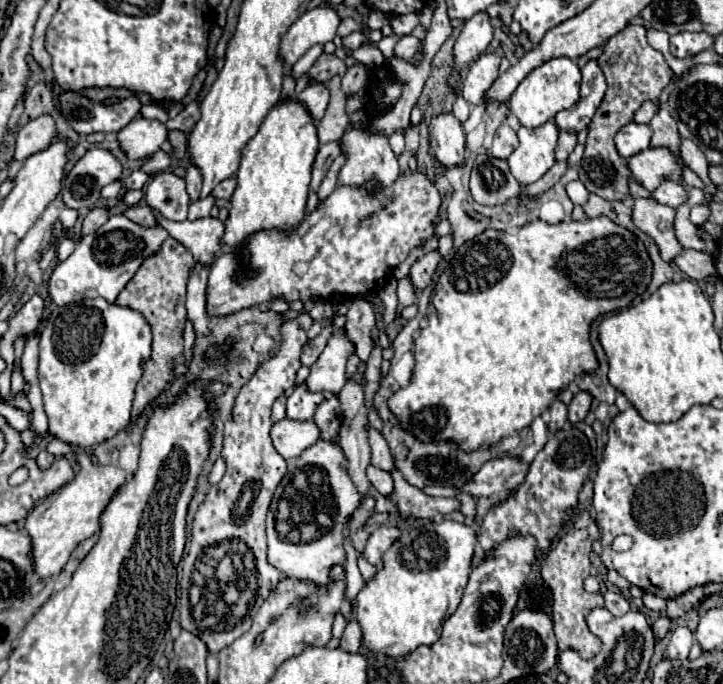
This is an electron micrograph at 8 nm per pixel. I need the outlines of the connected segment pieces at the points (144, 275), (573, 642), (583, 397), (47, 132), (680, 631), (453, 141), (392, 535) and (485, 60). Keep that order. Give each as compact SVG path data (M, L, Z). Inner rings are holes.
M166 238L162 244L162 252L146 258L144 264L138 268L138 272L134 274L134 278L126 284L126 288L116 298L118 304L142 312L154 332L152 358L146 362L144 374L136 386L132 416L138 416L144 410L144 406L148 406L164 388L168 388L172 380L172 370L170 370L172 358L176 358L184 350L182 330L186 322L184 302L186 302L186 276L190 274L190 264L194 264L190 250L174 238Z
M582 512L578 516L578 520L572 524L572 530L566 532L558 540L558 544L552 552L548 552L546 560L542 562L542 570L540 570L544 582L550 586L552 596L554 596L552 620L554 620L558 648L560 650L578 648L584 658L594 658L602 648L600 638L588 630L586 616L590 614L592 608L604 606L604 598L600 594L588 594L582 588L582 582L590 574L590 558L588 556L592 552L592 542L598 538L600 538L600 532L598 532L598 526L594 524L594 518L590 516L590 512Z
M580 390L578 394L574 394L574 398L572 398L570 406L568 406L568 420L572 424L584 420L586 414L588 414L588 410L590 410L590 404L592 404L592 396L588 392Z
M40 116L36 120L30 120L26 126L18 130L14 160L24 162L28 156L46 150L54 138L56 138L56 122L52 116Z
M676 628L670 632L670 640L666 644L666 658L670 660L686 660L692 646L692 632L688 628Z
M440 112L434 116L428 124L428 136L430 136L430 148L434 150L434 156L444 164L446 168L460 164L464 160L464 132L462 124L454 118L450 112Z
M376 524L376 526L372 526L370 528L370 538L368 538L366 546L364 546L364 558L370 564L374 564L374 566L382 564L382 554L392 546L392 542L398 536L400 536L400 530L395 526L388 524ZM379 525L380 528L377 528Z
M482 54L474 64L470 64L464 86L462 86L462 98L468 100L472 106L476 106L486 90L492 86L492 82L498 78L500 68L500 56L498 54Z

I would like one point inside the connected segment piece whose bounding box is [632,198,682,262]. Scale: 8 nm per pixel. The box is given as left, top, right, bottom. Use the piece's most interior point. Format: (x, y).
(656, 220)

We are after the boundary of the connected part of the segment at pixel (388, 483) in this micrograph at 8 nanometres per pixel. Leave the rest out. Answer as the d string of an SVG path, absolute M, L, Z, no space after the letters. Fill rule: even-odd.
M372 464L368 466L368 480L372 482L372 486L382 494L382 496L391 497L394 492L392 486L392 476L390 472L384 472L380 468L374 468Z

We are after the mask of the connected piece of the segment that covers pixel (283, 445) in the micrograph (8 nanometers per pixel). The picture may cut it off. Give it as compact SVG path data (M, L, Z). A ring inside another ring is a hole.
M284 418L272 424L270 436L276 452L288 460L300 456L306 448L310 448L318 440L318 428L312 420L294 422Z

